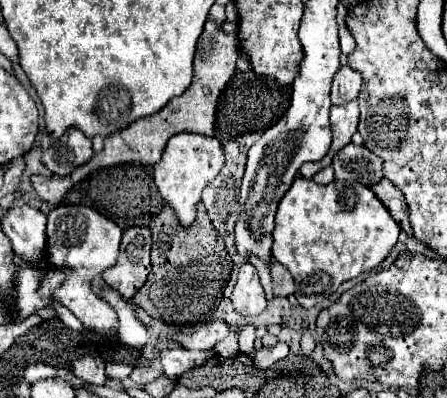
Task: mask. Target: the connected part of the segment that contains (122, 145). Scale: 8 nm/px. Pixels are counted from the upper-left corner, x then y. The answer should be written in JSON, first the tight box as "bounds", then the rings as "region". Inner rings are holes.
{"bounds":[31,19,243,207],"region":[[[207,19],[205,29],[199,37],[197,43],[197,53],[195,53],[195,65],[193,65],[193,81],[189,85],[189,89],[179,95],[173,97],[161,111],[157,111],[155,115],[143,117],[139,121],[133,121],[131,125],[127,125],[125,129],[119,129],[115,133],[111,133],[111,137],[105,137],[105,149],[101,153],[95,153],[91,157],[91,161],[87,161],[85,165],[79,165],[79,169],[75,169],[71,175],[67,177],[59,177],[59,175],[31,175],[31,185],[35,189],[35,193],[47,201],[49,205],[57,207],[63,197],[71,191],[71,187],[75,187],[77,183],[81,183],[89,173],[103,169],[103,167],[113,167],[113,165],[123,165],[123,163],[143,163],[143,165],[155,165],[161,161],[161,153],[167,145],[167,141],[173,135],[179,133],[199,133],[199,135],[207,135],[213,137],[213,129],[215,129],[215,117],[217,117],[217,109],[219,99],[225,87],[229,87],[229,79],[233,77],[241,77],[243,71],[235,71],[235,63],[239,59],[239,49],[237,49],[237,37],[235,35],[227,35],[219,29],[219,25],[213,23],[213,19]]]}

